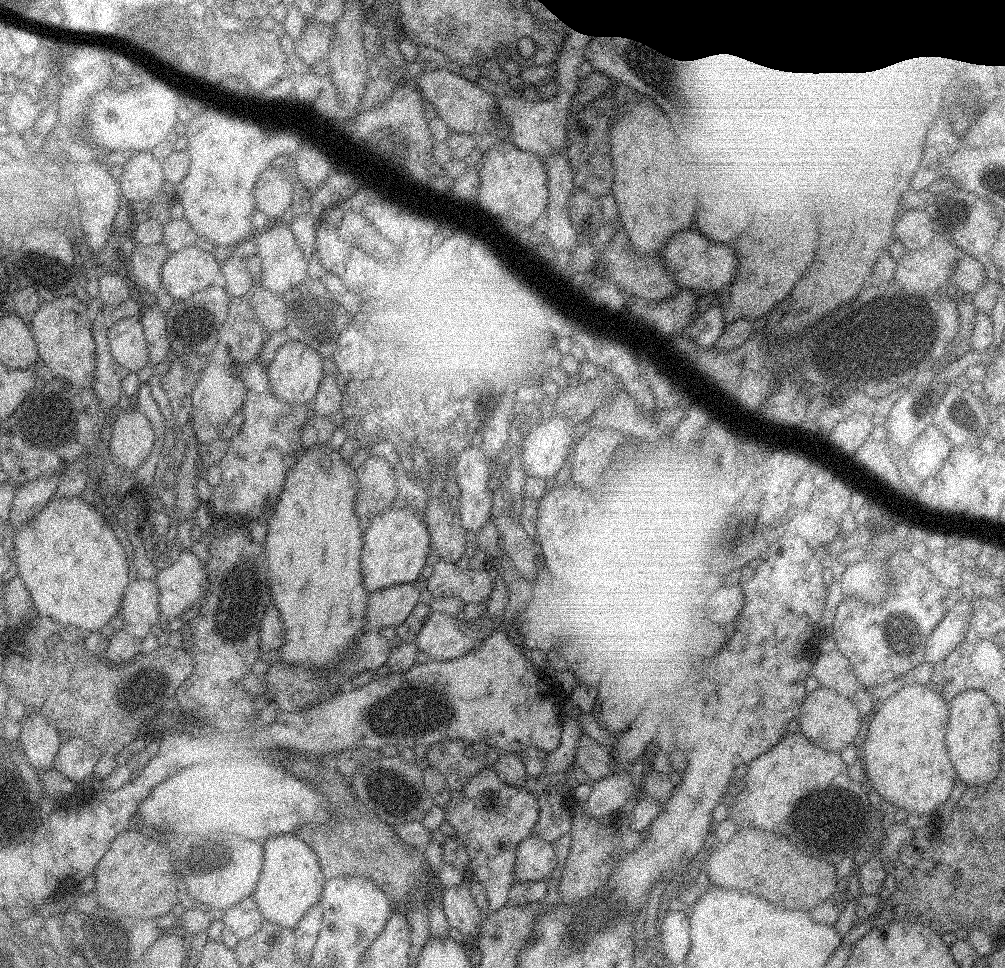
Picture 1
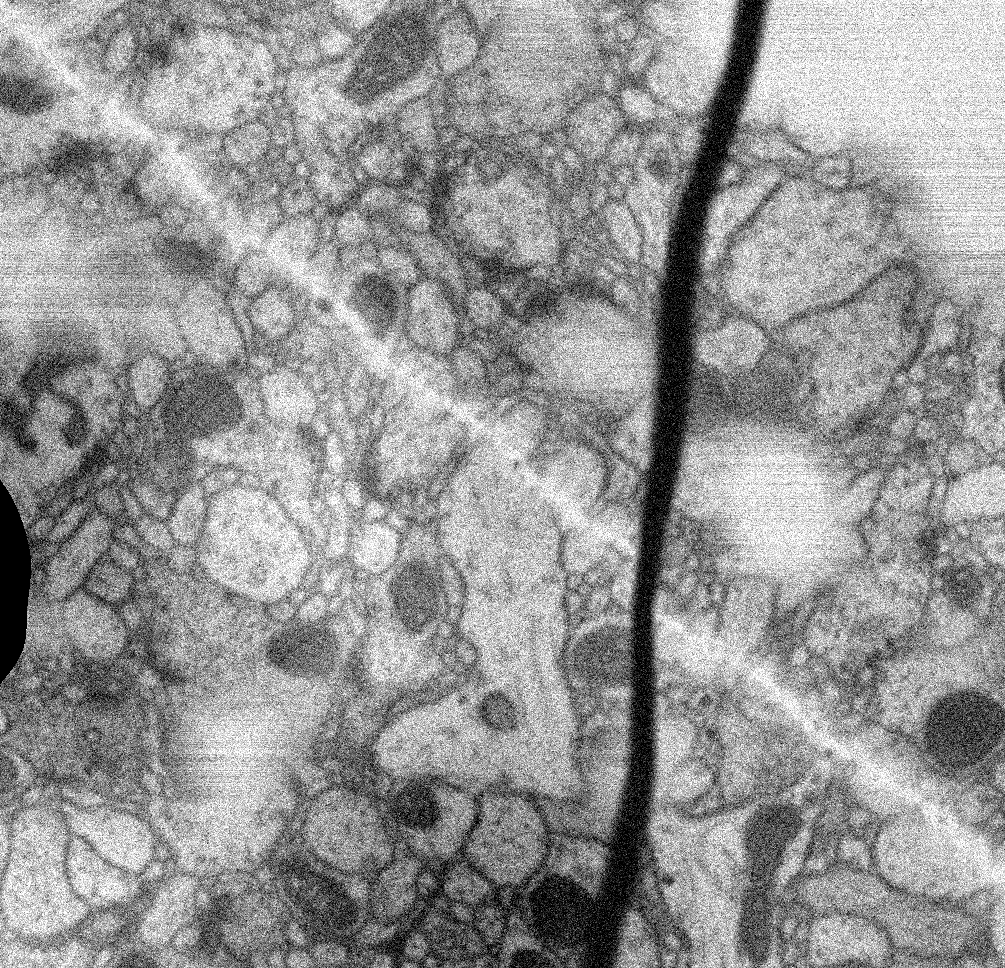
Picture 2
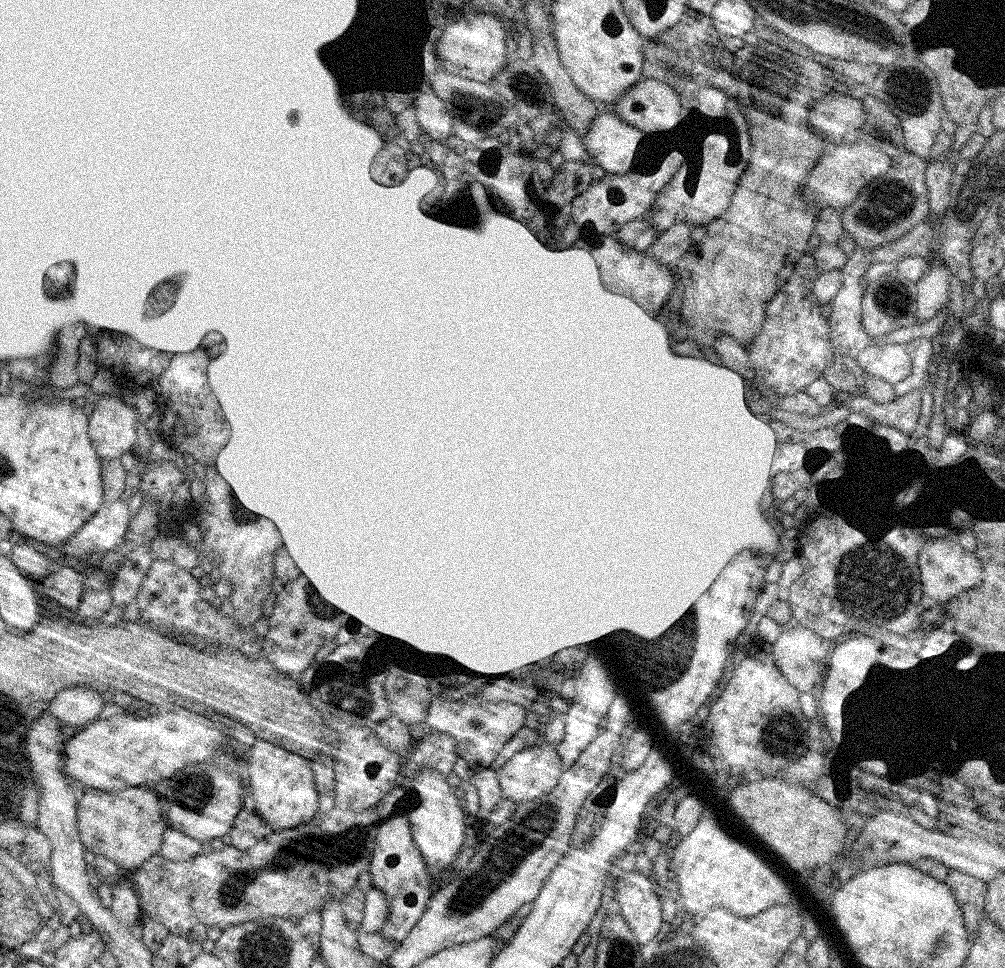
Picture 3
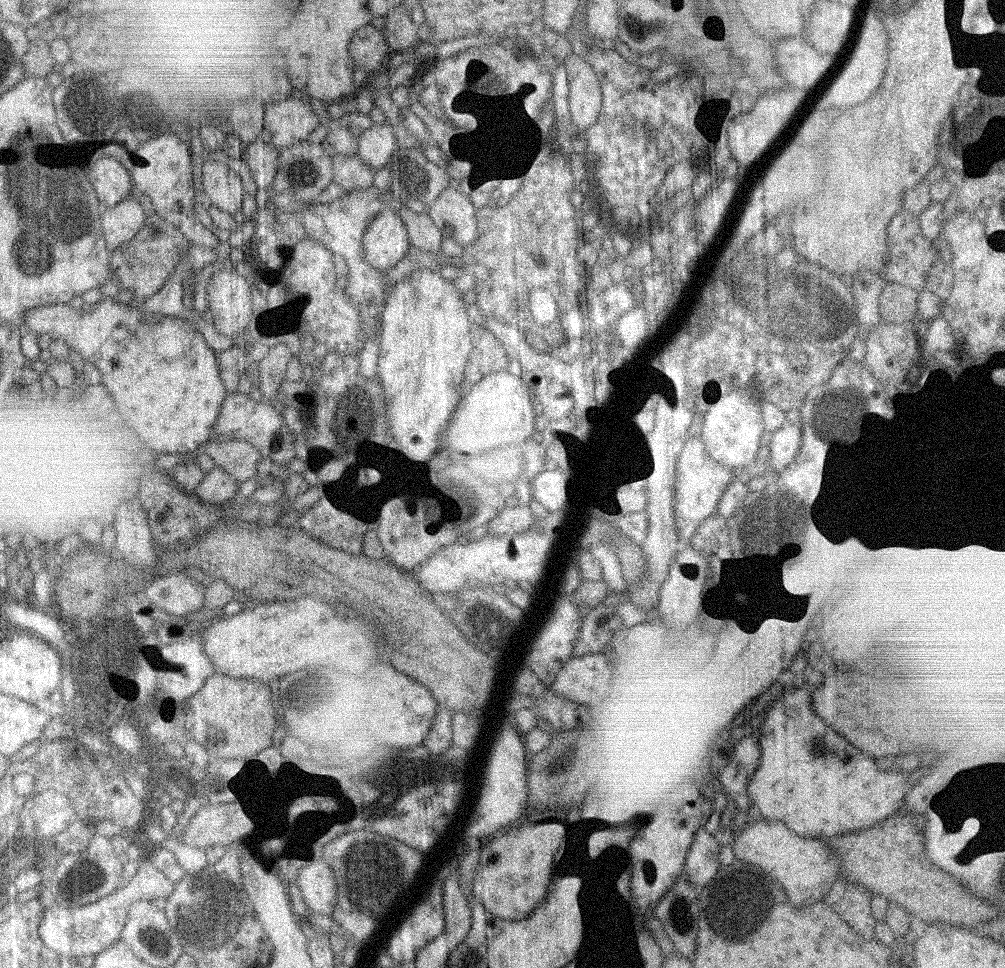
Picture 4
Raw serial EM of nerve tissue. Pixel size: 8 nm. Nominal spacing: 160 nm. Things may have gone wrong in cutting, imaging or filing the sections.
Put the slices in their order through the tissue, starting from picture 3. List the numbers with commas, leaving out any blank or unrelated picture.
3, 4, 1, 2

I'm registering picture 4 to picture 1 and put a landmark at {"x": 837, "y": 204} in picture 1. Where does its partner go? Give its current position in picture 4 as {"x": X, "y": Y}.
{"x": 932, "y": 1}

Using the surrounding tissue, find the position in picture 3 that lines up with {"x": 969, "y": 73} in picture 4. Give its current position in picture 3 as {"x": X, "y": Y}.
{"x": 849, "y": 156}

